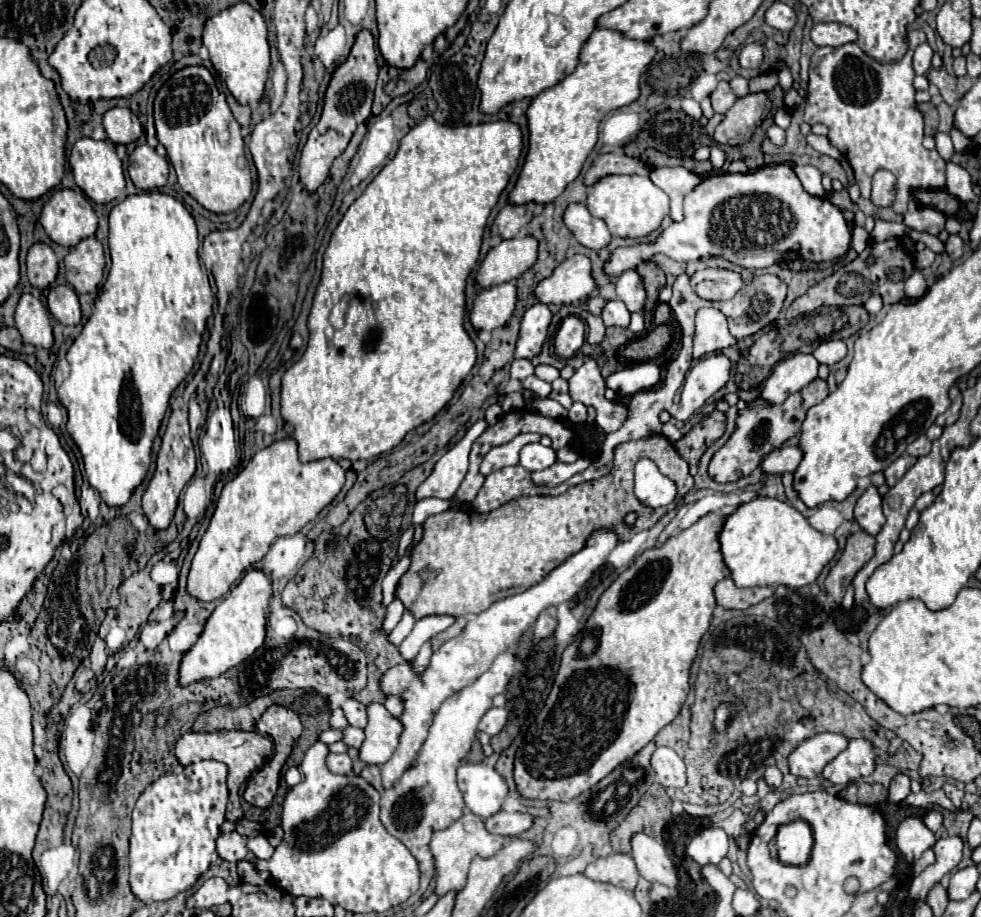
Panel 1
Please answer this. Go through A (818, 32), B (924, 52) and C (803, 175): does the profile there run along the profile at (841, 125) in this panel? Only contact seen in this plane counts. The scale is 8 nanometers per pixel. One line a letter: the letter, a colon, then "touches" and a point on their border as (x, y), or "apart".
A: touches (835, 46)
B: touches (912, 56)
C: apart

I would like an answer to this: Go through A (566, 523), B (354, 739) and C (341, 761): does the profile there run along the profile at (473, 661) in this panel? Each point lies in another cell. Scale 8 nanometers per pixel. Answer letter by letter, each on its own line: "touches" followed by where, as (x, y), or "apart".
A: touches (576, 551)
B: apart
C: apart

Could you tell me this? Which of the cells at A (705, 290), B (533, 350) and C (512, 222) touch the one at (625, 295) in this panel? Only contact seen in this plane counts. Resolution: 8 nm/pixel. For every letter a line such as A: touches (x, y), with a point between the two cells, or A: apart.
A: apart
B: apart
C: apart

